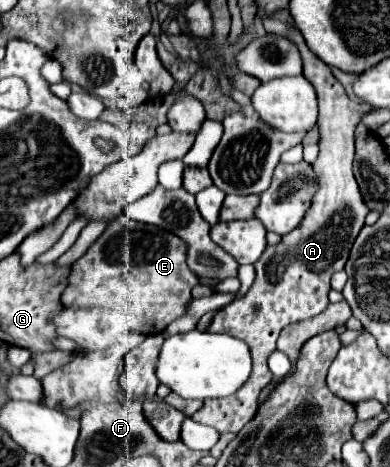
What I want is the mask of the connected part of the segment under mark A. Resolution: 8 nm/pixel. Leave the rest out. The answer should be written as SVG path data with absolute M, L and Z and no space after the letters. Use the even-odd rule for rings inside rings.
M269 18L265 20L265 28L273 34L281 32L285 38L297 44L303 58L303 76L313 84L317 92L321 152L313 166L319 176L319 190L303 222L293 232L285 234L281 244L267 246L267 250L255 264L257 276L249 292L241 300L221 308L209 326L209 332L225 332L247 342L253 356L253 372L249 376L249 382L243 384L243 388L239 388L233 396L227 398L205 400L205 406L197 414L193 414L195 422L213 426L219 432L233 434L237 434L257 414L257 396L273 380L273 374L267 368L267 358L271 352L277 350L277 338L281 330L299 320L309 320L327 308L331 274L343 270L349 258L349 250L359 230L363 228L365 216L369 212L355 182L351 162L355 156L353 130L359 124L361 116L371 110L371 106L349 100L343 84L333 76L331 68L307 48L301 32L295 26Z

